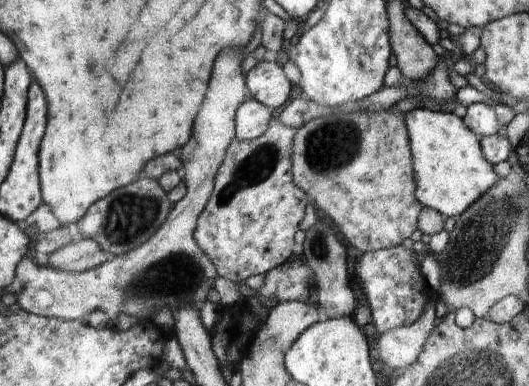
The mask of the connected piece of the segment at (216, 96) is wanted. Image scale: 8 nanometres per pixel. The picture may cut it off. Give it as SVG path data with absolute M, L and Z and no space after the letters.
M244 48L230 49L230 53L222 53L222 57L218 57L218 61L214 63L208 93L206 93L206 99L201 105L198 117L194 118L191 138L178 149L181 159L180 172L187 187L186 195L172 206L169 216L162 222L156 233L148 241L127 254L116 256L112 261L104 262L98 268L85 272L65 272L49 268L46 265L39 265L38 277L25 282L24 289L17 294L17 305L25 307L27 311L36 315L61 320L82 321L82 319L88 318L92 311L98 309L98 311L106 313L108 319L126 313L132 317L143 317L147 321L150 320L151 311L154 308L168 306L172 311L175 311L182 303L196 304L197 307L200 307L206 301L210 295L209 291L218 277L218 272L210 258L206 257L205 251L202 251L196 243L193 233L197 226L198 216L211 196L214 178L222 165L227 147L235 138L235 113L238 106L245 100L246 94L249 93L241 70L242 62L245 59Z

